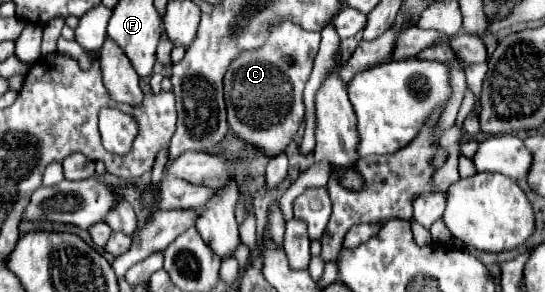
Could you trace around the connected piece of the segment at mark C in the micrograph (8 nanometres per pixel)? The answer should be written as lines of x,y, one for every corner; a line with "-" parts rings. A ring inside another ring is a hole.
282,22
270,30
270,36
260,50
242,52
224,76
230,130
264,150
268,156
282,154
298,126
304,122
302,92
310,78
318,44
320,32
306,32
294,22
-
284,56
290,60
284,62

